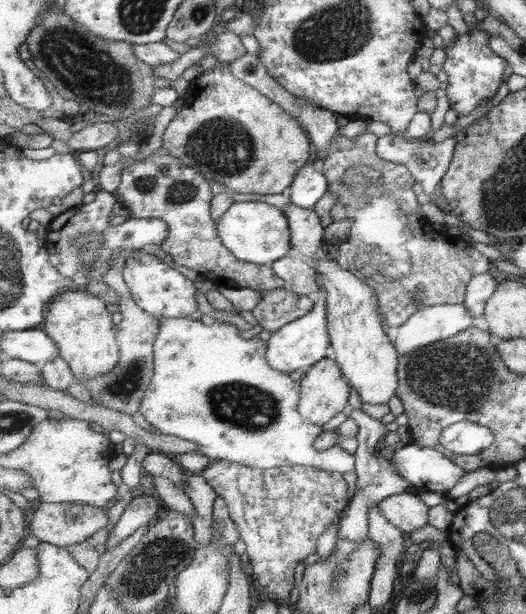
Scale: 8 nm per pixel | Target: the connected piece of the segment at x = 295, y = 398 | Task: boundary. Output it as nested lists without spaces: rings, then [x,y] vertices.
[[[160,317],[162,325],[160,325],[160,333],[154,339],[154,365],[155,372],[152,378],[150,388],[144,394],[144,399],[141,403],[140,413],[145,416],[145,419],[160,433],[181,437],[185,440],[196,442],[200,449],[198,453],[207,456],[211,460],[234,461],[240,465],[247,465],[248,467],[255,467],[258,469],[279,468],[284,466],[312,466],[320,468],[324,471],[332,471],[338,473],[350,473],[356,469],[356,456],[348,452],[344,448],[338,446],[331,447],[326,452],[320,452],[315,447],[316,440],[323,432],[320,425],[314,425],[308,422],[306,418],[299,412],[299,401],[301,398],[301,382],[290,377],[288,373],[282,373],[278,369],[274,369],[267,359],[268,345],[267,341],[262,341],[260,337],[253,336],[250,339],[240,337],[240,329],[236,325],[219,323],[215,321],[213,324],[206,325],[200,320],[191,319],[191,317]]]

